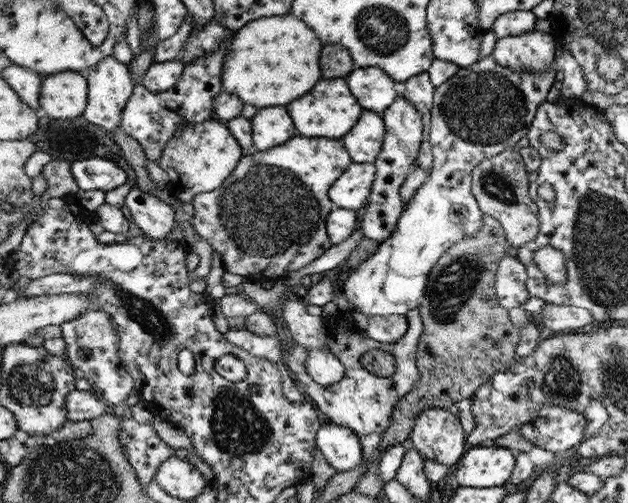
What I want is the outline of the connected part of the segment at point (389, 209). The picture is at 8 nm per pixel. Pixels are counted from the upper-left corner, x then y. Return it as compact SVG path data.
M399 96L389 109L381 113L385 119L386 134L382 150L378 154L374 165L377 167L374 188L371 189L370 201L367 202L365 214L360 218L363 234L378 243L391 237L391 233L398 228L399 217L402 216L403 200L401 199L401 185L407 178L407 172L414 167L421 149L421 112L409 99Z

